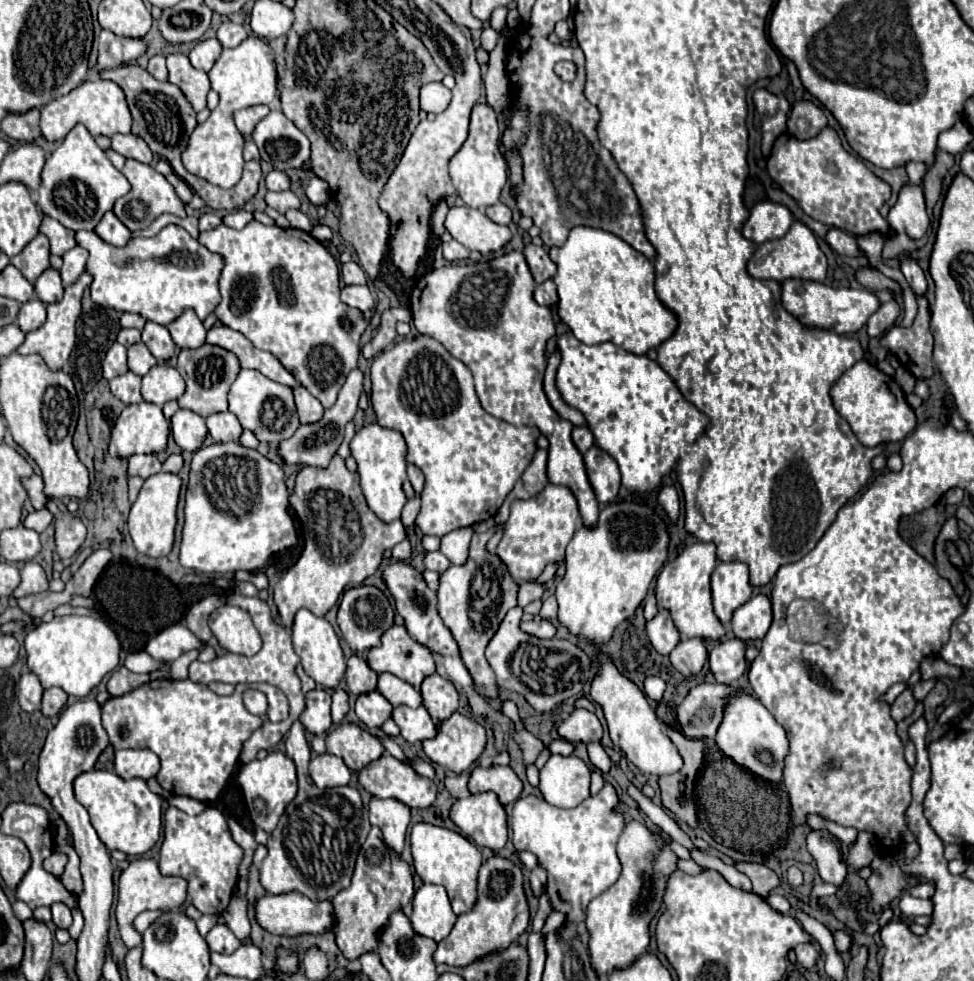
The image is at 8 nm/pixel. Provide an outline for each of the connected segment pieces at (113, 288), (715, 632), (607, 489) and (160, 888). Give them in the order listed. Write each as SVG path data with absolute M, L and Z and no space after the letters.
M167 224L153 238L133 238L127 246L115 248L99 240L95 232L77 232L77 244L89 252L87 272L93 274L91 298L103 308L135 312L161 326L177 320L185 308L193 308L205 320L219 304L219 276L223 256L207 250L181 226Z
M695 542L685 546L679 556L671 562L667 562L657 576L655 584L655 598L657 606L661 610L667 610L681 632L681 638L707 638L707 640L719 640L725 634L723 624L717 620L713 606L711 606L711 588L709 578L715 570L717 556L715 556L715 544L707 542Z
M595 446L583 458L585 458L585 470L589 476L589 484L597 500L601 504L613 502L621 486L621 474L619 474L619 466L615 464L615 460Z
M133 860L119 878L119 902L117 902L117 924L121 938L127 948L139 946L143 936L133 928L133 920L145 910L177 910L187 900L187 882L175 876L161 876L155 860Z

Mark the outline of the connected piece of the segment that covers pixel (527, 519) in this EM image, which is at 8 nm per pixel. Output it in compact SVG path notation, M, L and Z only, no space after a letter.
M547 484L539 496L533 496L527 502L517 500L511 504L511 516L505 522L505 534L497 546L497 554L517 582L535 582L549 562L563 560L565 546L575 534L579 520L581 516L573 492L567 486Z

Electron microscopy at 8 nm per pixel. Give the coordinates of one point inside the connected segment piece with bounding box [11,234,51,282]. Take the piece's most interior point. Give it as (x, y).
(34, 260)

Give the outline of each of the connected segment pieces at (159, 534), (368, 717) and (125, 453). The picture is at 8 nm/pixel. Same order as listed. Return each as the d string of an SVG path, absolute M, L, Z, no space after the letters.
M159 472L149 476L141 492L131 506L129 512L129 534L133 538L135 548L145 556L167 556L175 542L175 526L177 526L177 504L179 504L179 490L181 490L181 478L173 472Z
M373 690L373 692L361 694L357 698L355 712L367 728L379 728L379 726L383 726L383 722L387 722L391 718L393 706L381 692Z
M139 402L127 406L109 432L109 454L113 458L129 458L133 454L159 454L167 448L169 422L159 406L151 402Z

